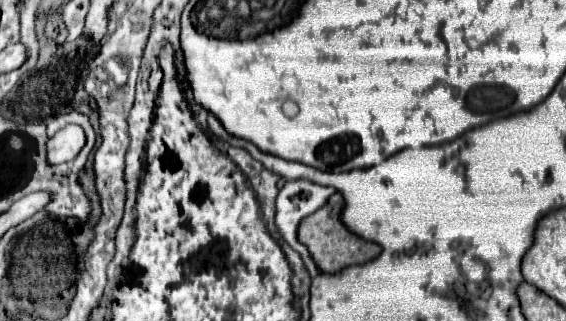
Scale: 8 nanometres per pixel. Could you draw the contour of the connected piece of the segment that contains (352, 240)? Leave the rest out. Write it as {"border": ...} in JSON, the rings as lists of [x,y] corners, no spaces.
{"border":[[[335,192],[323,208],[319,208],[315,214],[303,218],[301,224],[299,224],[299,242],[303,242],[309,248],[311,256],[313,256],[313,260],[315,260],[315,264],[321,272],[331,272],[333,274],[333,272],[339,272],[339,270],[347,268],[347,264],[365,264],[365,262],[377,258],[383,250],[379,244],[367,242],[361,236],[353,234],[341,222],[343,206],[345,206],[343,196],[339,192]]]}

